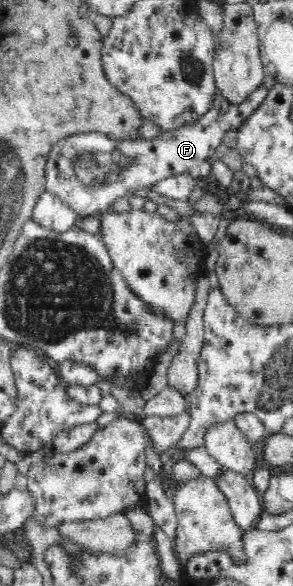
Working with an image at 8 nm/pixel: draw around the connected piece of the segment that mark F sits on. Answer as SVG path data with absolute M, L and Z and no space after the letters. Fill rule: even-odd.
M261 85L241 102L232 102L222 96L216 87L213 104L196 121L163 131L160 137L130 140L129 185L153 186L166 177L180 173L193 175L198 181L206 180L211 175L215 149L221 144L223 134L230 129L238 130L239 125L264 99L267 91L268 88Z

